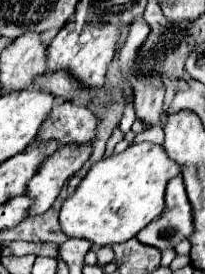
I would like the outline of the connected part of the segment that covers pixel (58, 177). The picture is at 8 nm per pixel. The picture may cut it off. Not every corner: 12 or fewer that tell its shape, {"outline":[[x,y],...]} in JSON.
{"outline":[[58,147],[28,181],[30,215],[52,207],[92,147]]}

